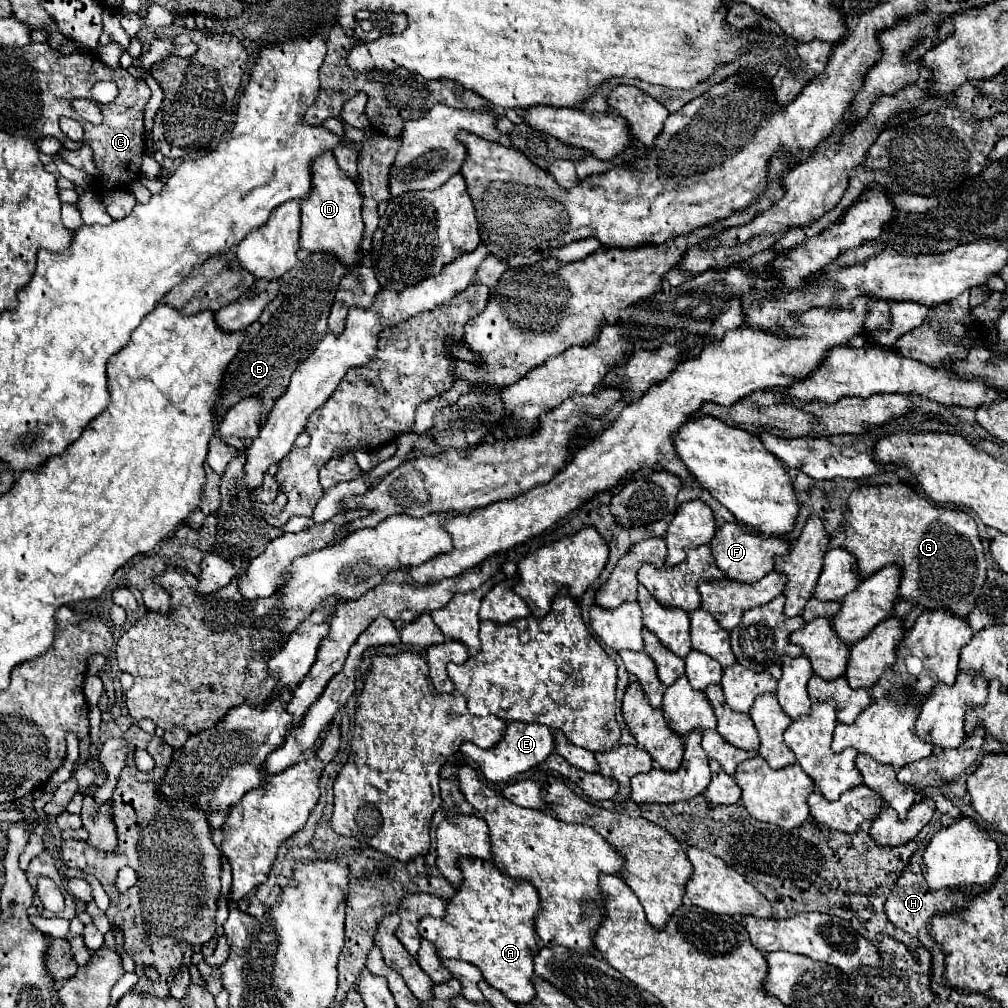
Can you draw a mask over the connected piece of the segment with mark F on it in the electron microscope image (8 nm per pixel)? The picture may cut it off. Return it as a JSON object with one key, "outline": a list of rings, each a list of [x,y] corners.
{"outline":[[[728,523],[716,531],[714,539],[710,541],[710,549],[716,559],[716,565],[726,573],[726,577],[734,581],[754,583],[774,569],[774,557],[786,555],[790,551],[790,543],[774,535],[754,535],[750,531],[744,531],[736,523]]]}

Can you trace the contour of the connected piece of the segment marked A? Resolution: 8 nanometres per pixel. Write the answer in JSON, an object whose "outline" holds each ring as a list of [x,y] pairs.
{"outline":[[[462,857],[458,861],[458,869],[462,871],[462,885],[452,895],[454,899],[448,899],[446,903],[446,915],[442,919],[434,917],[422,917],[418,921],[418,933],[432,941],[436,947],[436,953],[440,959],[460,959],[466,963],[476,965],[484,979],[490,983],[490,987],[498,989],[504,997],[508,997],[512,1003],[528,1003],[534,997],[532,987],[532,975],[534,975],[534,963],[532,955],[536,949],[532,947],[532,941],[536,941],[534,933],[534,913],[538,911],[538,891],[528,881],[516,881],[512,877],[506,877],[496,869],[492,861],[476,859],[476,857]]]}

